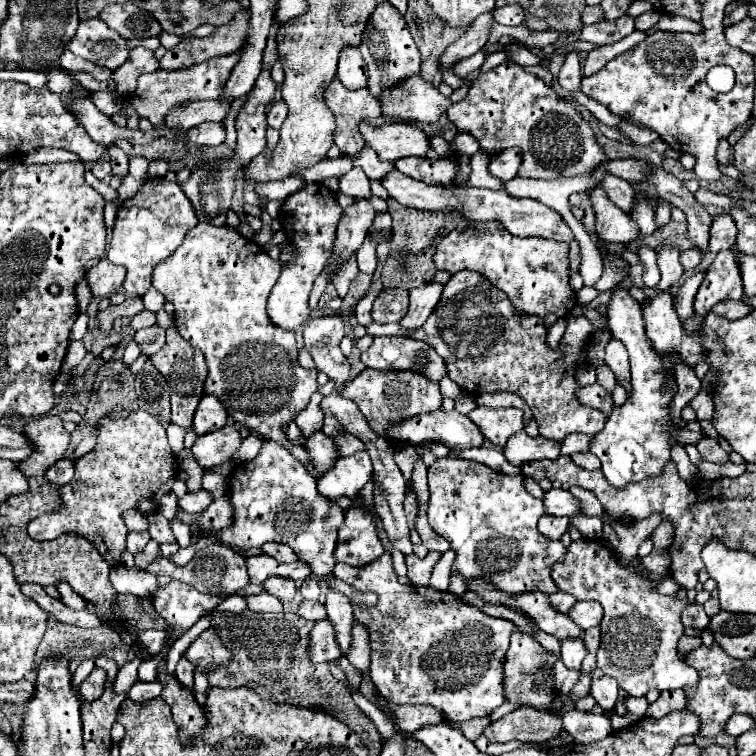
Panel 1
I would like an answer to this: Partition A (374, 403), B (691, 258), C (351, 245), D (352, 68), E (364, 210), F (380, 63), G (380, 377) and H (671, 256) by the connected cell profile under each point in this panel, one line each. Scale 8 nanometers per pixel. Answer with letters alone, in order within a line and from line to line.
A G
B
C E
D
F
H

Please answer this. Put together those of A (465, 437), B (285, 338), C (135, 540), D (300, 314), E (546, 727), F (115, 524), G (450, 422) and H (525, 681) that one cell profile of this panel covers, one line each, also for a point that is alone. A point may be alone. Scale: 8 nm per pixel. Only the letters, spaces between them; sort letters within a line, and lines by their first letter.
A G
B
C
D
E
F
H

